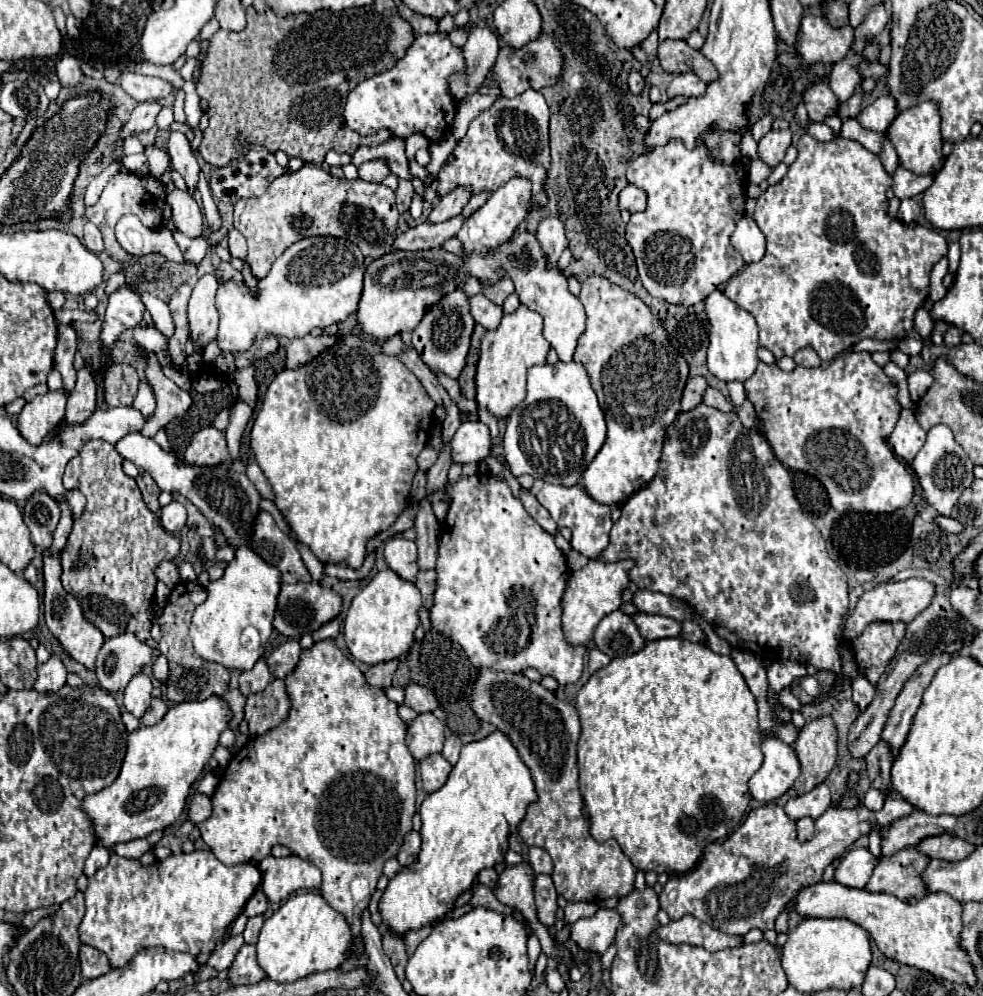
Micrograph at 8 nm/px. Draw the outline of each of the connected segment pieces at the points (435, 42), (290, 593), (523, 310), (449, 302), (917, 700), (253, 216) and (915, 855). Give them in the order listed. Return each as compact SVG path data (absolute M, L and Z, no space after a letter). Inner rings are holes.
M415 34L415 42L395 68L367 78L349 92L345 104L347 126L361 136L389 128L397 138L423 132L431 142L439 142L451 130L457 108L457 102L449 94L447 78L461 70L465 70L463 50L455 48L445 34Z
M317 582L281 584L273 626L275 626L275 630L279 634L283 634L287 638L293 638L293 640L299 640L303 634L313 634L323 624L327 624L333 618L337 618L341 614L341 604L343 604L343 600L341 600L341 596L335 590L325 588L325 586L317 584Z
M519 306L513 314L505 314L499 328L487 332L481 340L481 356L477 362L475 376L475 402L479 408L485 408L497 420L507 418L517 404L525 398L525 378L527 370L535 364L545 364L549 342L543 338L543 318L541 314L529 310L527 306Z
M457 286L457 290L445 294L445 298L437 302L437 306L429 306L429 310L425 310L425 318L413 330L411 344L419 352L419 358L431 368L431 372L441 372L449 378L459 378L465 366L465 356L469 352L473 328L475 320L469 314L469 296L461 286Z
M939 654L937 658L929 658L929 662L921 664L913 672L913 676L907 680L907 684L899 692L899 696L895 700L895 706L893 706L893 710L889 714L889 720L887 720L887 724L883 728L883 734L881 734L881 738L891 744L893 754L897 754L897 750L903 746L903 742L909 734L911 720L913 720L913 716L915 716L915 712L921 704L925 688L933 680L933 674L939 670L939 666L949 662L953 656L957 656L957 654Z
M307 164L305 168L301 168L293 174L275 178L263 196L239 200L235 204L235 228L247 238L249 252L247 252L245 260L251 264L251 270L257 278L267 276L275 258L279 258L293 242L307 238L307 236L347 238L359 246L363 256L381 258L383 254L393 250L391 246L393 246L393 238L395 238L397 218L399 218L399 212L395 208L395 192L391 188L385 188L383 184L375 184L375 182L365 182L365 180L335 178L315 164Z
M905 848L889 858L881 858L865 890L893 894L899 900L923 898L927 888L921 880L921 872L927 868L929 858L919 850Z

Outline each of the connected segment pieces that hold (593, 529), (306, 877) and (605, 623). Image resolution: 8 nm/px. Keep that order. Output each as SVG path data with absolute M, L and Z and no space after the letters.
M535 480L531 492L547 508L547 512L557 522L557 526L571 528L571 532L573 532L573 540L571 540L573 542L573 550L577 550L579 554L583 554L587 558L597 558L607 548L609 532L611 532L611 526L613 526L611 508L595 502L593 498L589 498L581 484L565 488L565 486L549 484L545 480Z
M267 856L259 862L261 890L269 902L283 902L293 892L315 890L321 886L321 870L299 856Z
M615 610L607 614L595 628L595 646L611 658L631 656L645 646L631 616Z

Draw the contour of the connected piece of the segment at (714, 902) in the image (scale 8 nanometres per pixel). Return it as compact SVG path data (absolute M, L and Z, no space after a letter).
M901 796L899 798L887 798L883 810L879 810L879 812L871 812L865 806L859 806L853 810L829 808L823 816L819 816L815 820L815 828L817 828L815 836L809 842L801 844L795 836L793 822L787 820L785 810L781 806L777 806L775 802L763 804L759 808L753 808L747 814L747 820L729 838L709 844L703 852L703 860L691 872L677 874L663 886L663 892L659 896L661 908L669 914L671 920L679 920L685 914L693 914L701 922L705 922L705 924L709 924L709 926L725 932L725 934L733 934L733 936L743 936L751 928L759 928L763 932L771 930L775 926L775 918L795 898L795 894L805 886L821 882L823 870L837 856L841 856L861 834L869 834L871 822L877 822L879 828L885 828L887 824L895 822L897 818L911 814L913 810L915 808L909 802L905 802Z

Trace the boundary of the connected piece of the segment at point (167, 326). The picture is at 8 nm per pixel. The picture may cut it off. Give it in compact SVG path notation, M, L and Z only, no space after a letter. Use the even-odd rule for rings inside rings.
M141 290L141 296L143 296L143 300L145 300L147 310L151 312L151 316L153 316L153 320L155 320L155 328L157 328L161 334L165 334L165 336L173 336L175 326L173 326L173 318L171 318L169 306L167 306L163 300L159 300L157 296L149 294L147 290Z

